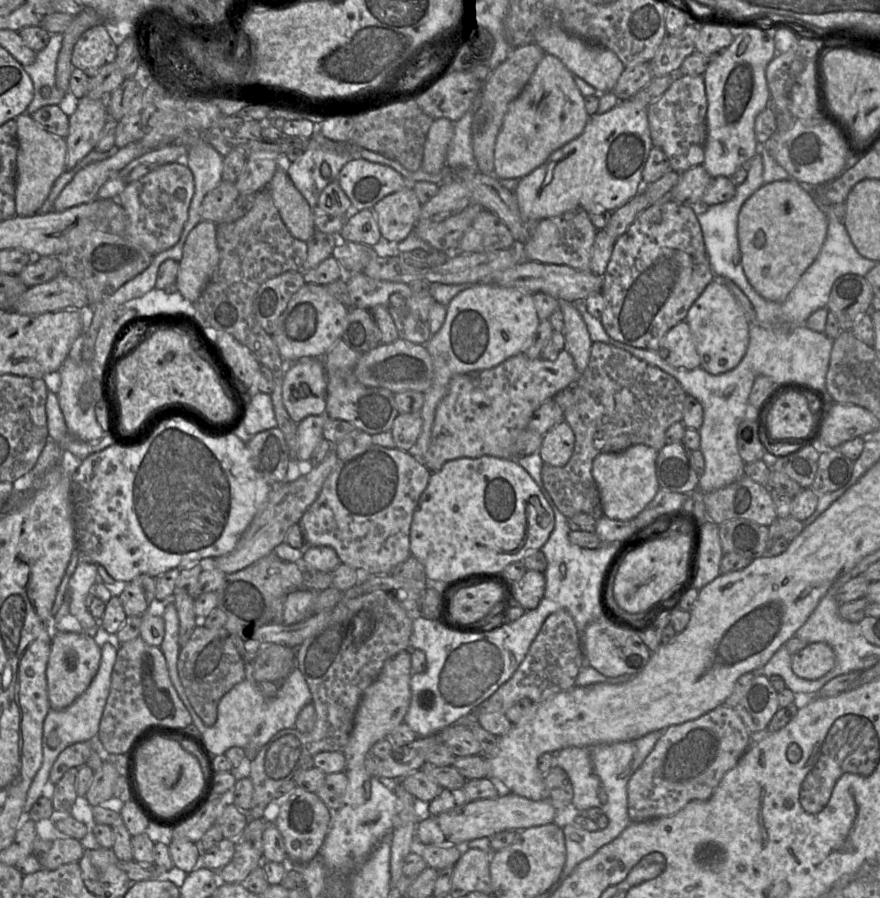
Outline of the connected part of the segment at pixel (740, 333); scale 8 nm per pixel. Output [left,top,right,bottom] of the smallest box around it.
[685,277,750,375]

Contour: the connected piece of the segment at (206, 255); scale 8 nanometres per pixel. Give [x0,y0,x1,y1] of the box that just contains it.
[176,220,220,305]

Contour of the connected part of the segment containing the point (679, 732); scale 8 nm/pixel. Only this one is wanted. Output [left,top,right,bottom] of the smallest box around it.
[628,705,752,823]

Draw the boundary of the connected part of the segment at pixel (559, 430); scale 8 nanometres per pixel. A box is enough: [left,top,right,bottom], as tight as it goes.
[538,420,575,467]

